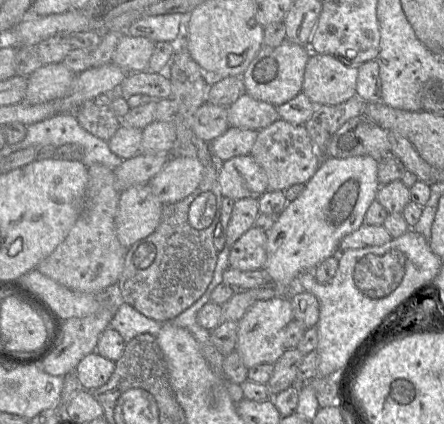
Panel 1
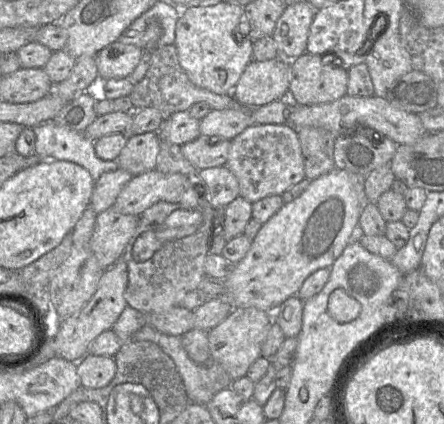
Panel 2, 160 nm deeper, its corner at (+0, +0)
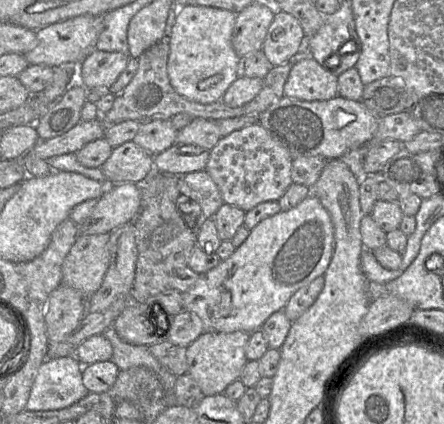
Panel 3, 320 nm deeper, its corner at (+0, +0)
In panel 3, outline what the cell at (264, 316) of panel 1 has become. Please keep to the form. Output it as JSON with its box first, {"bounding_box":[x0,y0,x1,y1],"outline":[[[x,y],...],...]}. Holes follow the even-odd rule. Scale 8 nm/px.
{"bounding_box":[186,331,250,396],"outline":[[[244,331],[204,332],[187,347],[188,371],[186,374],[195,380],[204,396],[221,394],[229,384],[239,379],[241,371],[248,361],[245,348],[249,336],[250,333]]]}

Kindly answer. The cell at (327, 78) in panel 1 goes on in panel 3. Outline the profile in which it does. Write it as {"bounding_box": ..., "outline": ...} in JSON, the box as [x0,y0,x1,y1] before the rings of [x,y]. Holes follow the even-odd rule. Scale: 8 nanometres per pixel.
{"bounding_box":[284,55,338,101],"outline":[[[310,55],[297,60],[284,84],[284,96],[304,101],[328,100],[338,95],[338,76]]]}

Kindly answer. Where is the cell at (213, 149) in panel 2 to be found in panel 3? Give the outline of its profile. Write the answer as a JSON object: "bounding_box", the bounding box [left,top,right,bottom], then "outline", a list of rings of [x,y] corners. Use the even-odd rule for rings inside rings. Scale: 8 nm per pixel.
{"bounding_box":[154,144,209,176],"outline":[[[173,144],[165,151],[154,155],[154,172],[183,176],[206,168],[209,151],[203,151],[200,154],[183,154],[181,147]]]}

